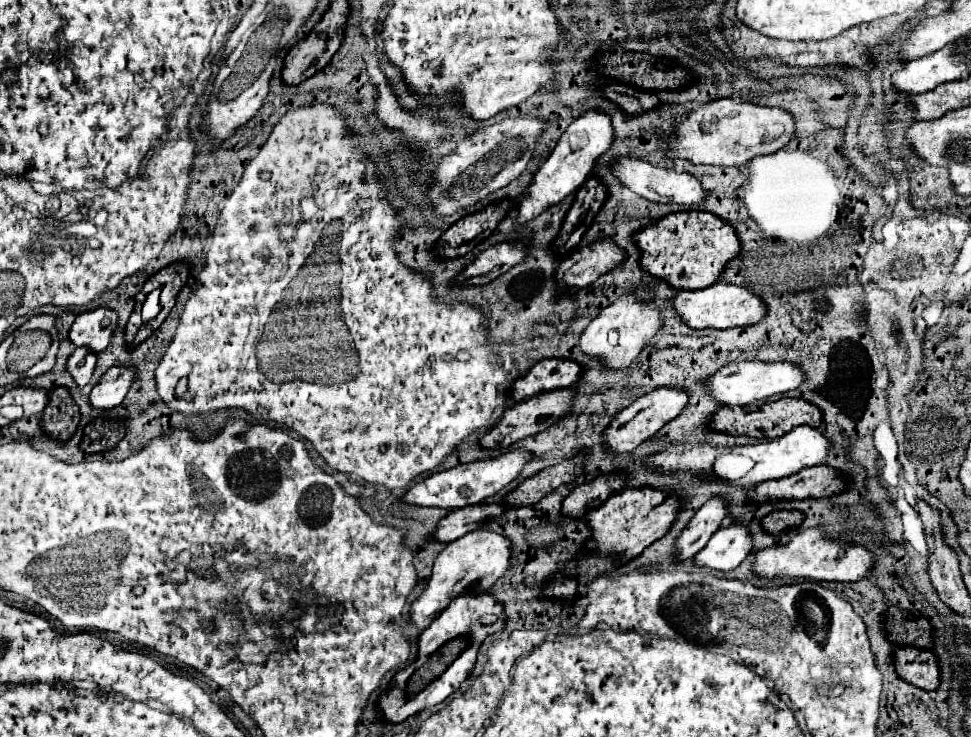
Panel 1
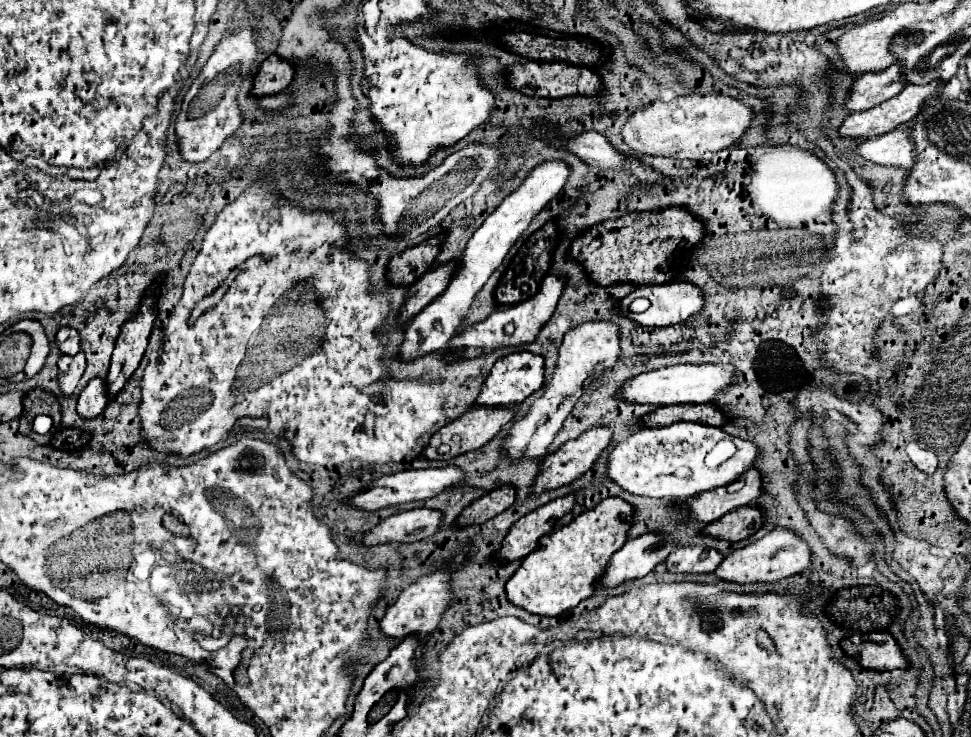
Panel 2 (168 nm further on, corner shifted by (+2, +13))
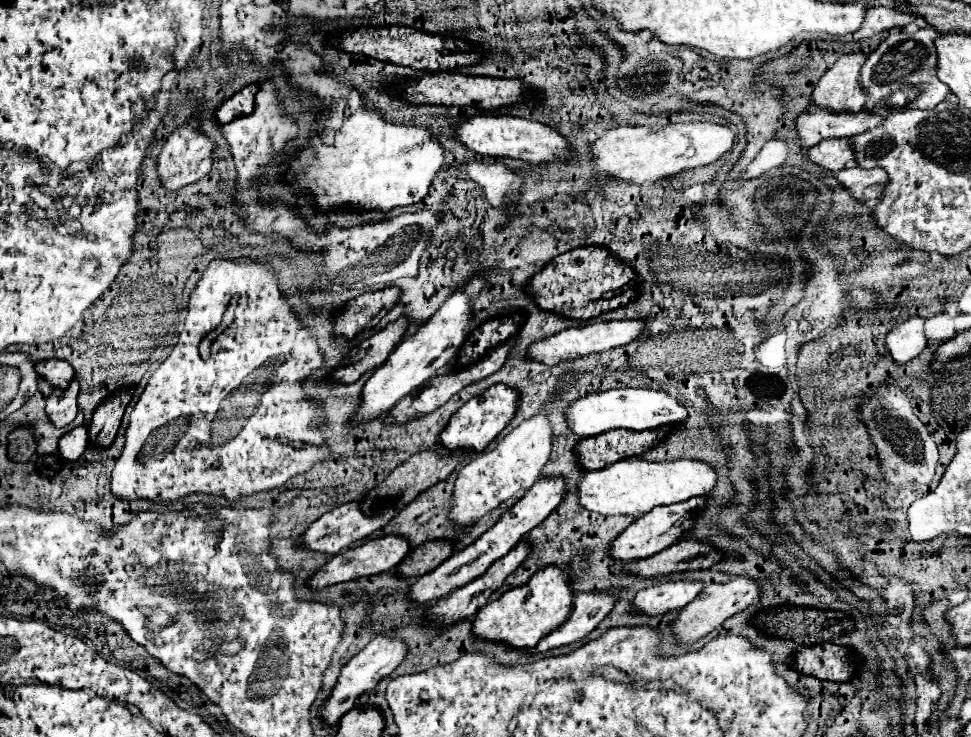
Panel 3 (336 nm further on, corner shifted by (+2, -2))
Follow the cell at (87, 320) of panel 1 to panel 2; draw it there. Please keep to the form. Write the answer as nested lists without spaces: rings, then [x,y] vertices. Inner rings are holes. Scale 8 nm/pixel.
[[[64,326],[62,330],[58,330],[56,334],[56,348],[60,350],[60,354],[68,354],[74,356],[80,350],[80,336],[74,328]]]

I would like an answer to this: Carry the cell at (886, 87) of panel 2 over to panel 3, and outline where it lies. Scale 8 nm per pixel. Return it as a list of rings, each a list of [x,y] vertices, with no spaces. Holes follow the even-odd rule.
[[[814,109],[810,113],[804,113],[798,117],[796,125],[800,131],[802,147],[812,147],[824,139],[836,139],[836,137],[854,137],[864,131],[870,131],[872,127],[878,127],[884,123],[884,117],[872,111],[820,111]]]

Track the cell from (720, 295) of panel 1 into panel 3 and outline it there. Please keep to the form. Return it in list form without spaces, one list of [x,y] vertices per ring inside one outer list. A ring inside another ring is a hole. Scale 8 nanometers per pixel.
[[[620,319],[620,321],[598,321],[598,323],[582,325],[582,327],[572,327],[570,331],[566,329],[566,331],[560,331],[558,335],[552,335],[550,339],[534,343],[530,347],[528,357],[540,359],[540,361],[552,365],[552,363],[558,363],[560,359],[576,359],[576,357],[582,357],[586,353],[606,351],[606,349],[612,349],[612,347],[632,343],[644,331],[646,325],[648,325],[646,319]]]

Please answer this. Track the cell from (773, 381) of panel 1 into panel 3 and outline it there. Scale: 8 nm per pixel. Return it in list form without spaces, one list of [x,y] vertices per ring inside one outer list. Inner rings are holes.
[[[624,387],[624,389],[610,389],[604,393],[588,393],[580,397],[566,409],[568,427],[582,439],[600,435],[610,429],[630,429],[630,431],[646,431],[654,427],[664,427],[670,423],[680,423],[688,417],[688,411],[676,397],[666,391],[654,389],[638,389],[638,387]]]

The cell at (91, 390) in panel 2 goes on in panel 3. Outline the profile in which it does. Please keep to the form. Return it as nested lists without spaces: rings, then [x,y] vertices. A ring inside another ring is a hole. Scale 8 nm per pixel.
[[[88,425],[74,427],[60,439],[60,455],[66,461],[76,461],[88,447]]]

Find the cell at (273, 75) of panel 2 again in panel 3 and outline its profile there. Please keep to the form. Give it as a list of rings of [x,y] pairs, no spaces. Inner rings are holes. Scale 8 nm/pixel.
[[[258,83],[242,87],[238,93],[234,93],[230,99],[226,99],[222,103],[222,107],[216,111],[216,119],[220,123],[228,123],[228,121],[232,121],[236,117],[250,115],[254,111],[254,97],[256,97],[258,89],[260,89]]]

